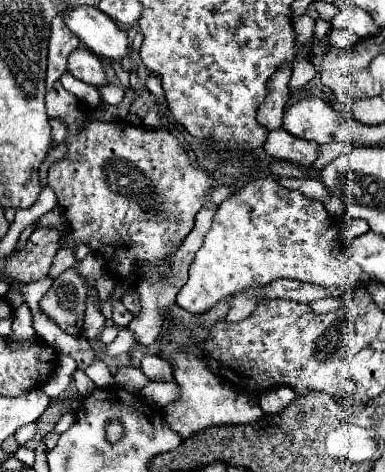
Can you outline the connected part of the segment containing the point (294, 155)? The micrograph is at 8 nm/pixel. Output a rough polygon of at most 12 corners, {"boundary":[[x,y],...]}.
{"boundary":[[270,131],[264,145],[274,159],[312,167],[318,143]]}

